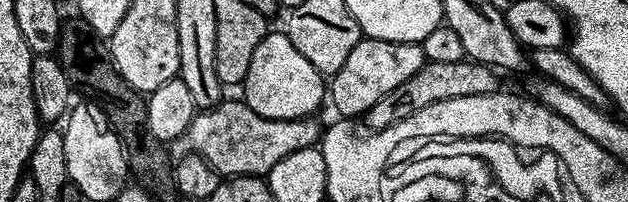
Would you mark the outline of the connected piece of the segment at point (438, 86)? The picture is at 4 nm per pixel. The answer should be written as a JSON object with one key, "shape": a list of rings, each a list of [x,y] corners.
{"shape":[[[470,59],[457,63],[427,61],[421,67],[421,71],[417,71],[417,75],[413,75],[413,79],[405,79],[405,83],[401,83],[401,87],[389,91],[389,95],[377,99],[377,103],[373,103],[373,107],[369,107],[369,111],[363,114],[361,121],[362,124],[367,124],[366,128],[371,131],[390,129],[393,123],[410,121],[414,113],[421,111],[421,107],[429,107],[433,103],[441,103],[445,99],[490,98],[491,94],[500,92],[499,77],[500,74],[491,66],[482,65]]]}

